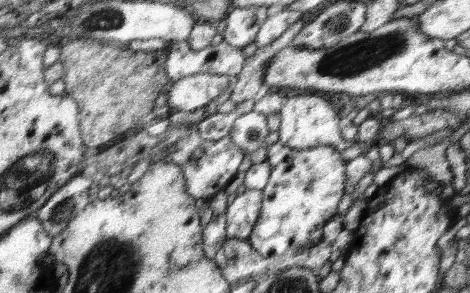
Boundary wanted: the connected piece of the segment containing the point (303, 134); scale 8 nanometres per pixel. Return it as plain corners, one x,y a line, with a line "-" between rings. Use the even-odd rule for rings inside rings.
307,94
307,96
293,96
286,98
284,105
279,110
280,127
279,143
291,149
309,149
320,145
335,146
335,150
343,153
350,147
355,146
355,142
348,142
341,138
341,132
337,130
339,126
339,116
335,114
333,106
327,102
329,97
324,94

